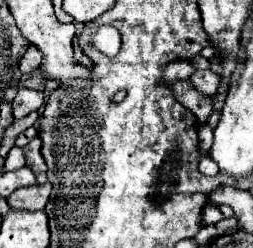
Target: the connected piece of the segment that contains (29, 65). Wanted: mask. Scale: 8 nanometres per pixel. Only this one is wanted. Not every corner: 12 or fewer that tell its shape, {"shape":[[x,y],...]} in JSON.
{"shape":[[28,46],[20,58],[20,72],[38,68],[42,52],[36,46]]}

